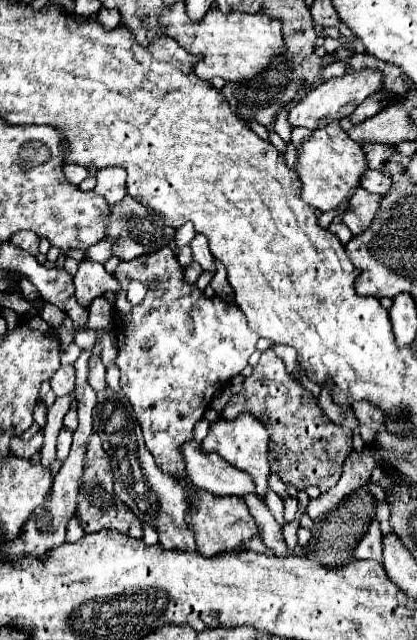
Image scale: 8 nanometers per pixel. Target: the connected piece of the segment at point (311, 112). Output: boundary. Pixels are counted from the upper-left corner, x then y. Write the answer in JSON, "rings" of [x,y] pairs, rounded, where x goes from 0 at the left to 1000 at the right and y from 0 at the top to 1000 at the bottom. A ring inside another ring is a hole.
{"rings":[[[868,106],[868,109],[835,109],[825,119],[811,122],[791,122],[772,131],[763,131],[748,144],[739,144],[691,178],[691,188],[700,197],[729,197],[743,203],[758,203],[767,197],[782,197],[791,191],[820,188],[825,181],[839,181],[844,172],[854,172],[854,166],[863,159],[873,159],[873,153],[882,153],[887,147],[916,141],[921,134],[921,116],[911,109],[887,109],[887,106]]]}

